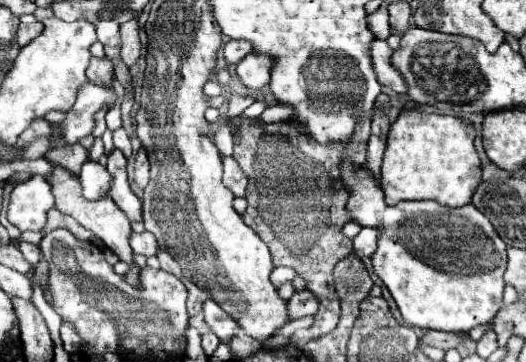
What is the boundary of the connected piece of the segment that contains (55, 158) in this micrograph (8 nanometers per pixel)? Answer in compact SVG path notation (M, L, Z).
M80 143L58 145L46 153L46 159L54 165L62 165L62 169L70 169L70 173L76 173L74 177L78 177L82 163L88 159L88 151Z

